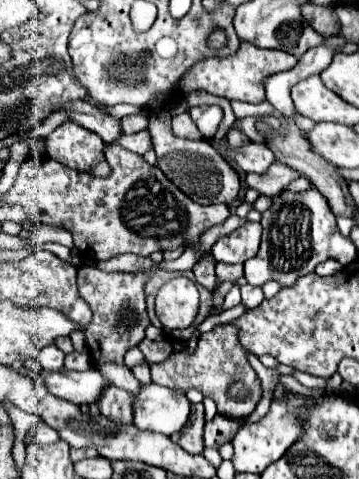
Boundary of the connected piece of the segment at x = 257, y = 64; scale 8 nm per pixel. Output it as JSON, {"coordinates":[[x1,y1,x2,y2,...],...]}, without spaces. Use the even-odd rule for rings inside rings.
{"coordinates":[[241,42,241,48,235,52,235,56,209,58,209,60,203,60,203,64,193,66,185,74,185,80,181,80,181,92,187,94,191,90,205,90,215,96,223,96,227,100,259,104,265,100,263,80,277,72,291,70,295,64,297,64,297,58,283,50,261,50,249,42]]}

